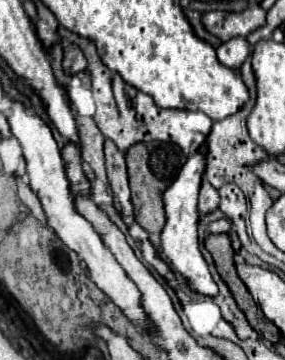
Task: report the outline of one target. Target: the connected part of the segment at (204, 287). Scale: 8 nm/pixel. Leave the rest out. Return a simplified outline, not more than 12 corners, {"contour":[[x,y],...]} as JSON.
{"contour":[[205,159],[165,189],[161,253],[197,293],[219,293],[197,239]]}

